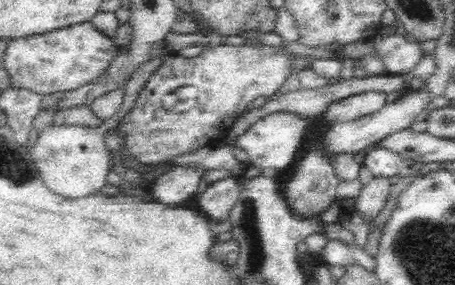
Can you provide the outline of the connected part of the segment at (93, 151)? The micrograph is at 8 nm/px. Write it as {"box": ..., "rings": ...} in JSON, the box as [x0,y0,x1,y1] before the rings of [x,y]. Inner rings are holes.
{"box":[28,47,170,200],"rings":[[[162,47],[161,54],[132,70],[132,74],[126,80],[124,106],[120,108],[118,114],[101,121],[100,126],[50,125],[39,133],[34,146],[28,151],[46,189],[65,200],[77,200],[96,195],[104,185],[108,184],[106,176],[111,171],[110,161],[112,158],[105,147],[104,134],[110,128],[118,127],[123,118],[132,111],[140,92],[150,80],[150,76],[160,68],[164,58],[170,53],[166,47]]]}

